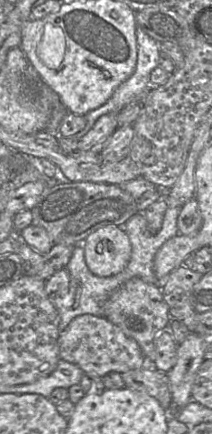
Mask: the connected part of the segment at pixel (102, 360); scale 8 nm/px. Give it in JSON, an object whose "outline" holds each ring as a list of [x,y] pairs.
{"outline":[[[85,314],[74,318],[59,338],[59,358],[75,364],[85,374],[104,377],[110,372],[124,373],[148,365],[138,343],[104,316]]]}

